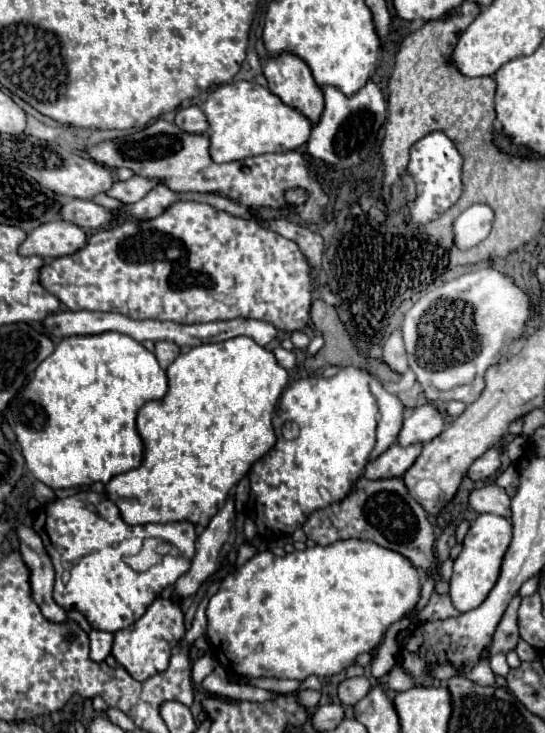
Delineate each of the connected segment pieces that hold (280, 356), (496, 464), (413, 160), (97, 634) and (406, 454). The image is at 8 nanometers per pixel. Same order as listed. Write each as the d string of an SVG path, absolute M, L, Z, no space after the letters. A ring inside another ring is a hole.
M276 347L276 349L274 349L274 355L276 355L278 363L280 363L282 367L286 367L286 369L292 369L292 367L296 365L296 355L294 355L292 351L284 349L284 347Z
M490 447L484 455L480 455L472 467L468 469L468 477L472 481L478 481L478 479L486 479L486 477L492 477L496 475L500 469L500 453L496 447Z
M432 131L420 141L416 141L410 149L410 175L416 183L416 201L410 203L410 215L412 225L428 223L442 213L446 213L462 195L464 183L462 183L462 155L456 149L454 141L444 131Z
M90 631L90 659L104 661L112 651L112 633L108 631Z
M394 443L378 459L374 459L366 465L364 477L382 479L382 477L388 477L388 475L404 475L414 465L420 451L422 451L422 443L412 443L408 447Z

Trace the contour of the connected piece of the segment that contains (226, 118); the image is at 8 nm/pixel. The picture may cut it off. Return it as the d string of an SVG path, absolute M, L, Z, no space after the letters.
M234 81L218 85L204 103L204 113L210 123L210 155L216 163L238 161L262 153L292 151L308 143L312 123L298 109L282 103L268 87L254 81Z

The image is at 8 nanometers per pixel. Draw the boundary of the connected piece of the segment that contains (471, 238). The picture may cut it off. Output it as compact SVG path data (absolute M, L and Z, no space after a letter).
M476 203L472 207L468 207L454 223L454 241L460 249L468 249L474 247L476 243L480 243L482 239L488 237L490 229L492 229L492 221L494 221L494 211L484 205L484 203Z

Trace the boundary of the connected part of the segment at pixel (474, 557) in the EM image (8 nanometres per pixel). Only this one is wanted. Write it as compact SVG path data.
M486 513L472 523L470 531L464 537L464 549L454 561L454 573L450 579L450 599L460 613L472 611L484 603L484 599L488 597L488 593L492 591L492 587L500 577L500 565L510 541L512 541L512 523L506 517Z

